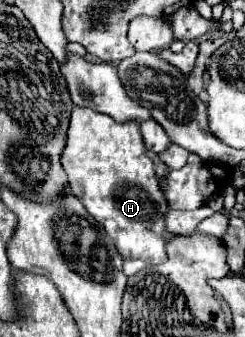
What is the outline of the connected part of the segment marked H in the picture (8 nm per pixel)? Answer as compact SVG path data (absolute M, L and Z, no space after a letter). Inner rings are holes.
M74 106L72 114L70 114L70 126L68 126L68 132L66 132L66 146L64 146L60 156L62 156L62 168L66 170L68 182L72 186L72 194L84 204L84 208L96 218L96 222L100 222L106 228L110 238L114 238L114 244L118 246L118 252L122 252L122 258L142 258L146 264L162 264L162 262L166 262L166 240L164 240L162 232L164 232L164 216L168 212L168 206L166 206L166 200L162 198L162 190L158 188L158 180L162 178L162 174L166 174L168 168L160 162L156 152L152 152L152 150L148 150L144 146L138 124L136 122L114 122L114 118L110 118L106 114L100 114L100 112L82 108L82 106Z

